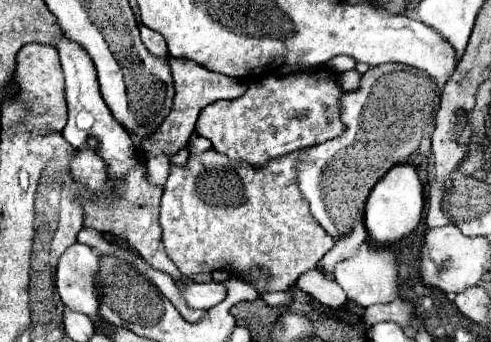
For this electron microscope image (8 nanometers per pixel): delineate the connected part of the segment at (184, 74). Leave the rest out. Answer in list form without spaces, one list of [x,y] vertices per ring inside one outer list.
[[[171,58],[169,60],[171,64],[171,74],[173,74],[173,80],[175,80],[175,102],[173,102],[173,108],[169,112],[169,116],[165,118],[165,122],[159,126],[159,130],[141,142],[141,152],[145,158],[153,158],[153,156],[173,156],[177,154],[181,148],[187,146],[193,130],[195,130],[195,122],[197,122],[197,116],[199,112],[207,106],[207,104],[213,104],[217,100],[233,100],[233,98],[239,98],[241,94],[245,94],[247,90],[247,82],[245,80],[237,80],[237,78],[229,78],[229,76],[223,76],[223,74],[217,74],[217,72],[211,72],[211,70],[205,70],[203,66],[191,62],[191,60],[185,60],[185,58]]]

